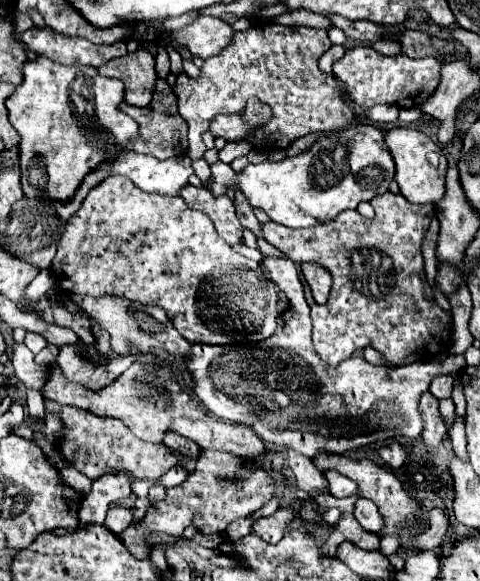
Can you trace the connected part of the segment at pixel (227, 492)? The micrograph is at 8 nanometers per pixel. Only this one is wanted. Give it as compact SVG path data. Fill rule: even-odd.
M199 451L195 469L187 475L187 479L181 485L167 489L167 497L163 501L153 503L141 521L131 523L119 535L125 547L131 551L131 555L135 555L137 559L149 559L149 553L153 549L153 545L149 543L151 533L183 535L183 529L193 521L193 517L201 533L223 533L227 525L233 523L235 519L249 517L257 509L261 509L275 493L273 479L265 469L261 469L261 465L253 463L251 467L255 469L255 473L249 479L229 483L229 479L235 477L239 465L249 465L249 463L243 463L239 461L239 457L221 451L205 451L205 455L201 455Z

